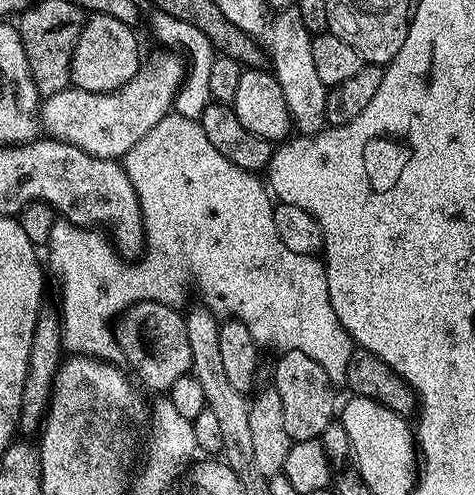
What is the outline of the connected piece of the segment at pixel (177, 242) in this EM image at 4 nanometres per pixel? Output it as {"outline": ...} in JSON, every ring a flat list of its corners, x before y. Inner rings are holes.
{"outline":[[176,112,165,115,156,126,149,128,149,132,145,132,145,136,141,136,141,140,137,140,137,144,133,144,131,151,122,159,121,165,127,171,129,180,137,192,139,203,141,204,141,212,143,213,145,249,138,260,130,262,122,257,118,249,109,241,108,235,95,228,57,224,51,233,51,241,49,243,51,270,63,281,63,314,61,310,63,344,72,355,118,363,120,361,119,354,121,358,121,347,113,337,112,327,110,325,107,327,107,321,111,317,114,319,116,315,126,310,128,306,134,306,137,302,160,302,166,306,178,307,180,305,179,301,187,294,187,281,192,278,195,281,196,288,199,289,200,296,203,297,200,298,202,305,207,306,216,316,230,316,232,319,243,322,245,328,249,328,249,336,253,336,253,340,258,346,261,348,272,346,275,352,284,350,305,352,305,356,311,357,312,360,317,360,317,364,321,364,321,368,325,368,325,372,333,384,346,383,349,356,353,349,353,343,347,334,346,328,337,320,337,312,333,312,333,304,329,300,329,286,326,283,324,263,314,254,289,252,289,248,285,248,285,244,281,244,281,236,277,236,277,224,273,224,273,216,275,215,273,198,265,185,264,179,263,182,259,179,262,177,258,173,242,170,237,168,237,164,225,160,225,156,221,156,221,152,217,152,217,148,213,148,212,142,209,141,209,136,205,136,202,125,196,119,186,118]]}

